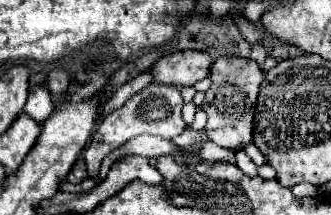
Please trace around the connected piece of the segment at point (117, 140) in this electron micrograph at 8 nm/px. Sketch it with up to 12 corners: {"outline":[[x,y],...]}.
{"outline":[[149,84],[97,128],[83,152],[89,178],[133,136],[179,136],[179,88]]}

